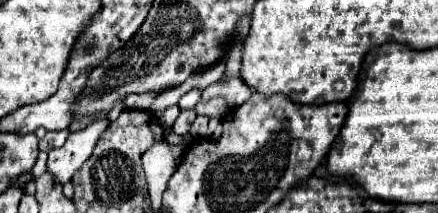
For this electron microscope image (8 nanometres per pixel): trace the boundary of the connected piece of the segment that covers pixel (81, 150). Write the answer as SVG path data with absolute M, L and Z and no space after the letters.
M100 116L84 130L72 132L62 148L48 152L46 170L52 174L52 178L56 178L56 182L66 184L74 176L82 162L88 160L88 156L92 154L92 148L98 142L100 134L106 130L106 126L108 126L106 118Z

